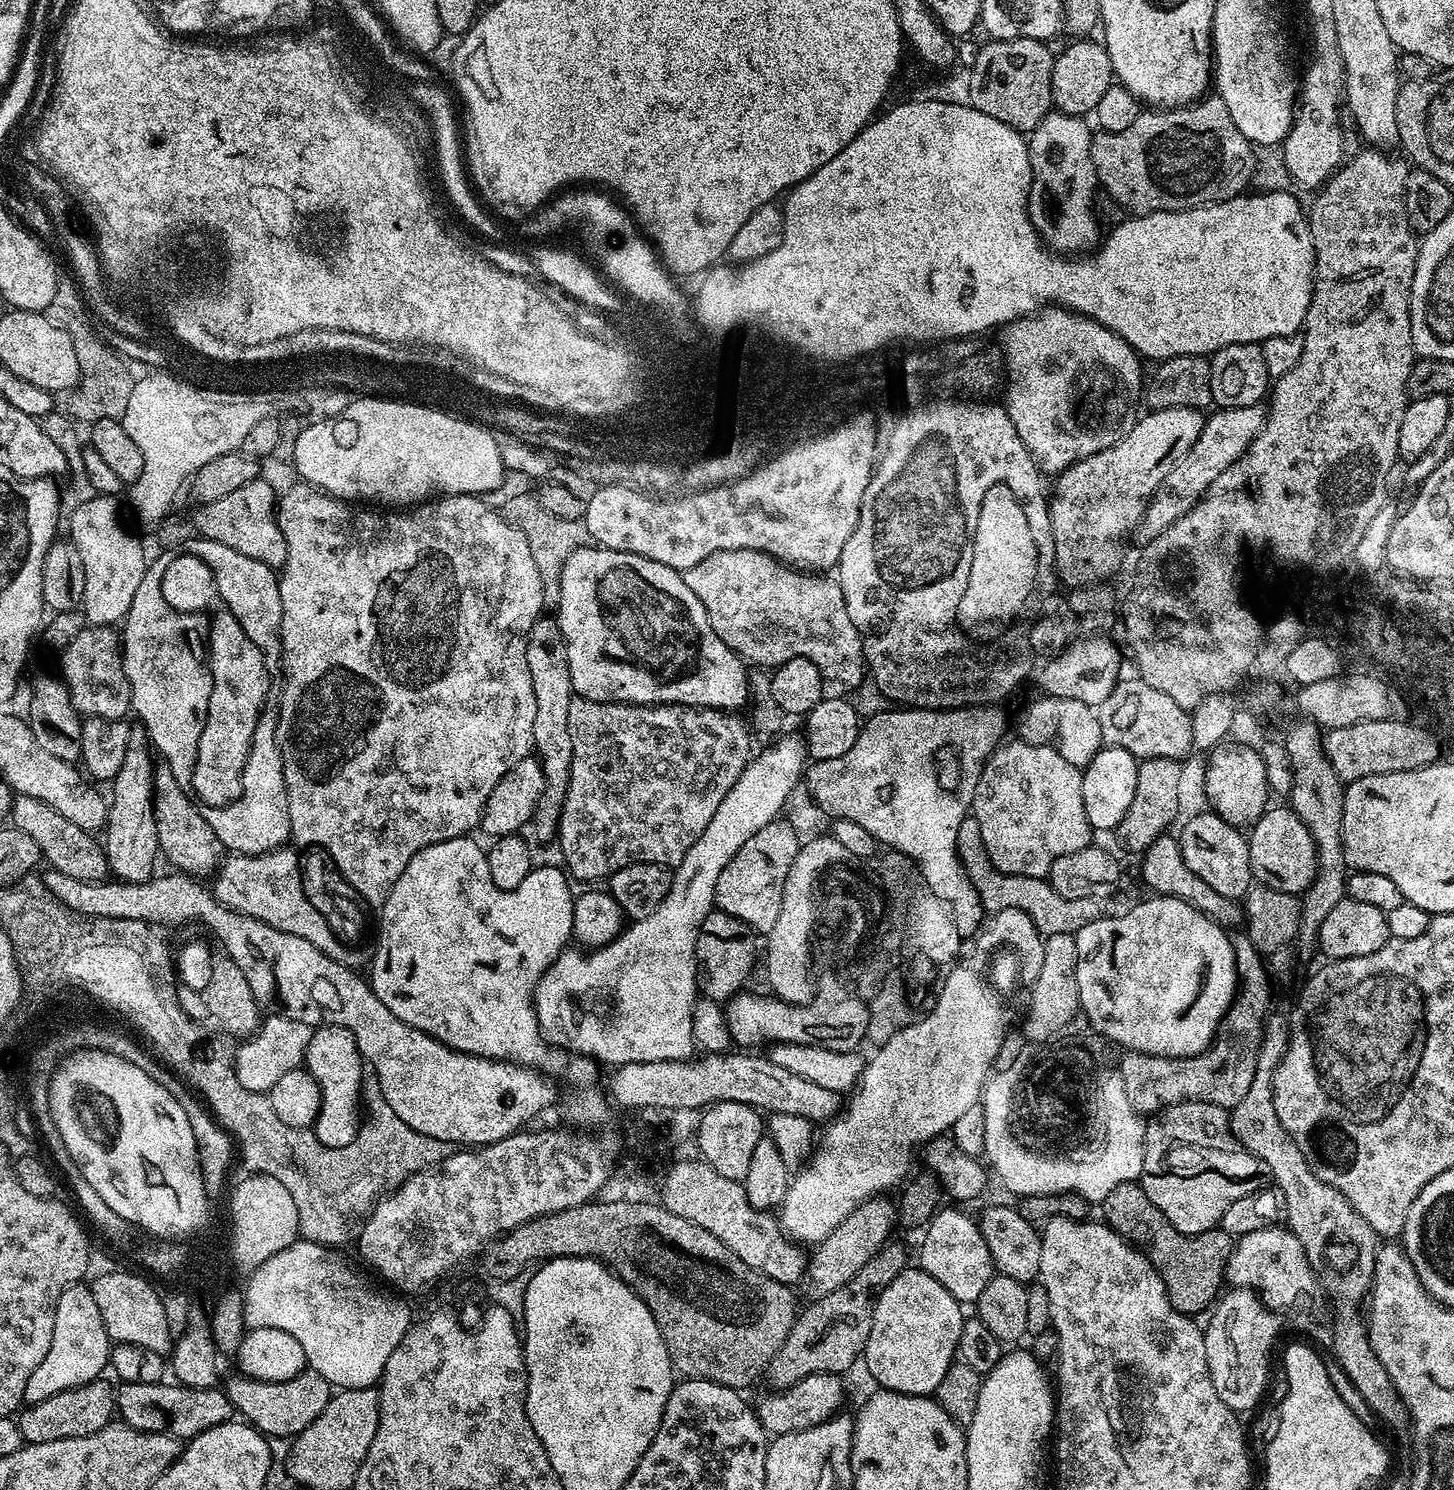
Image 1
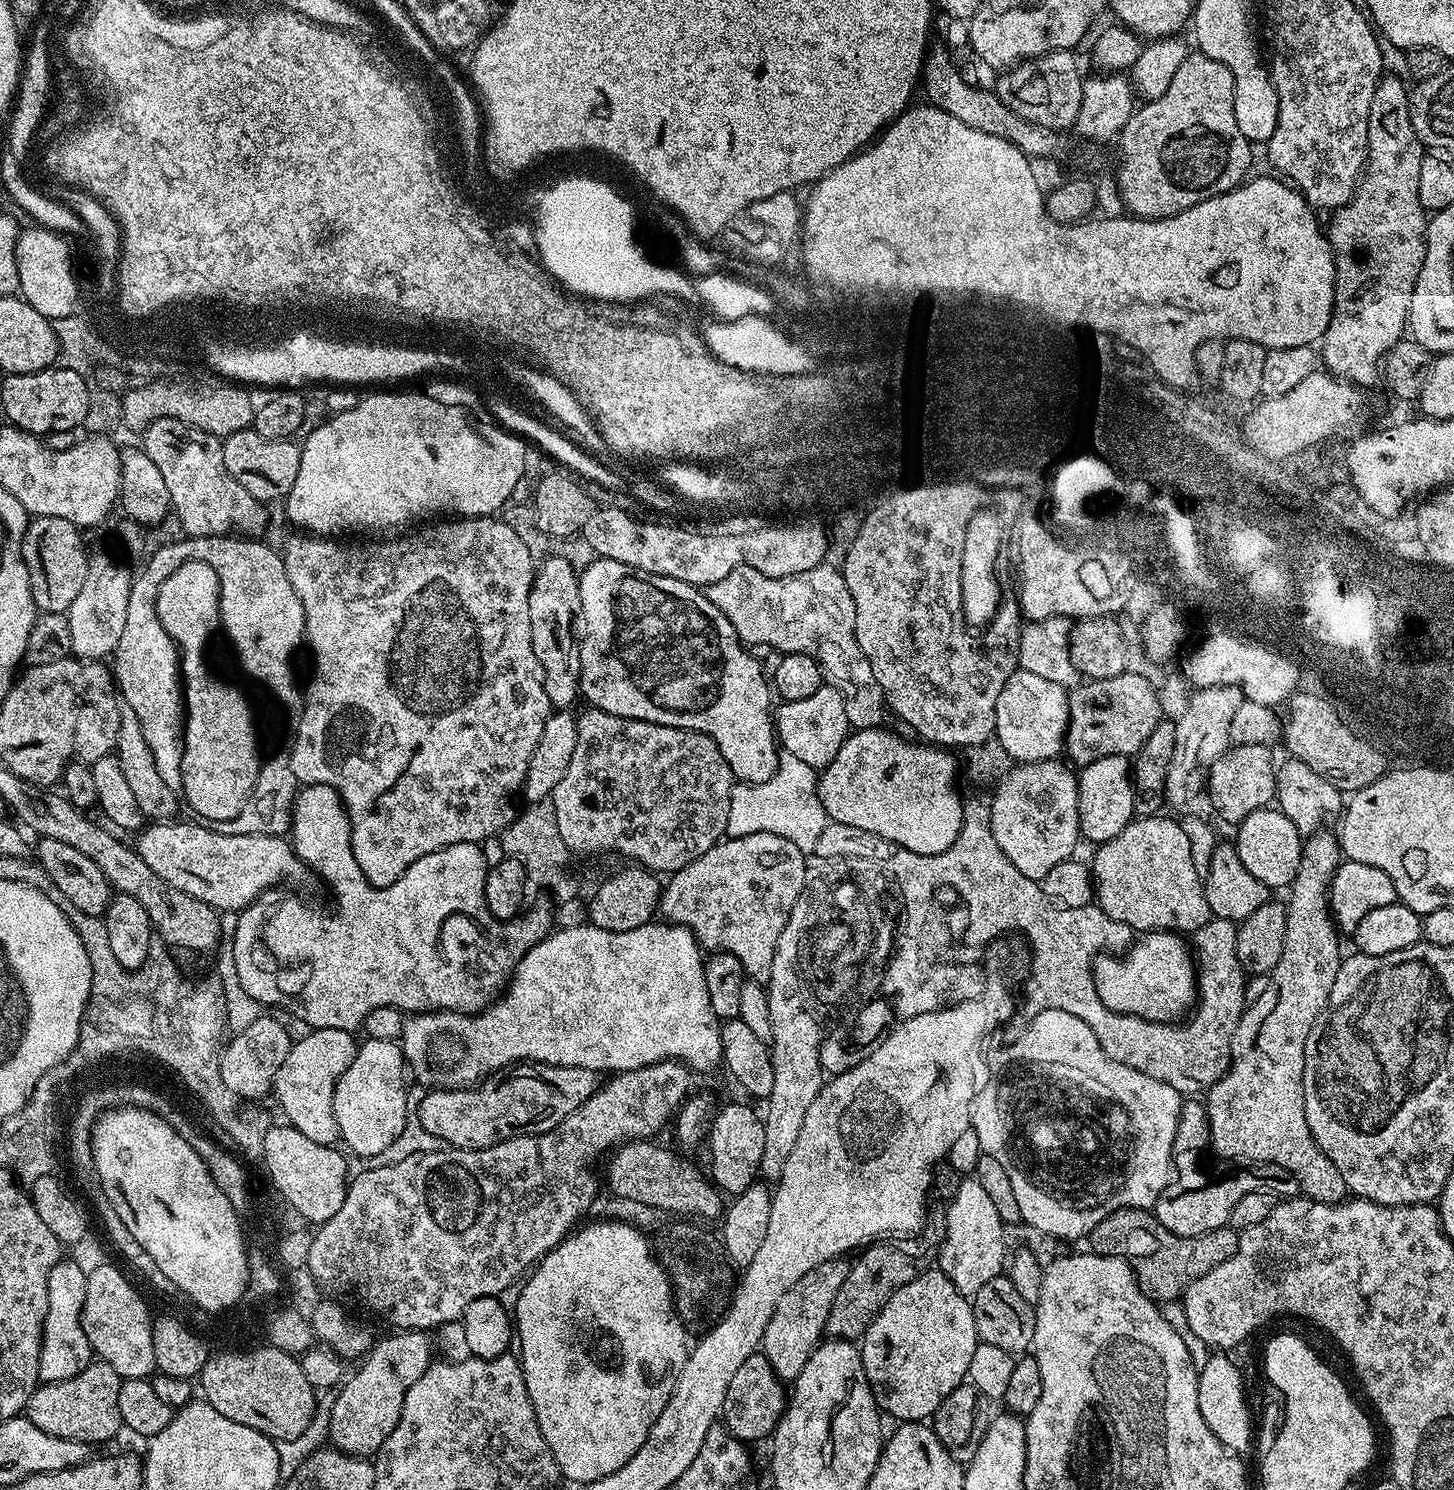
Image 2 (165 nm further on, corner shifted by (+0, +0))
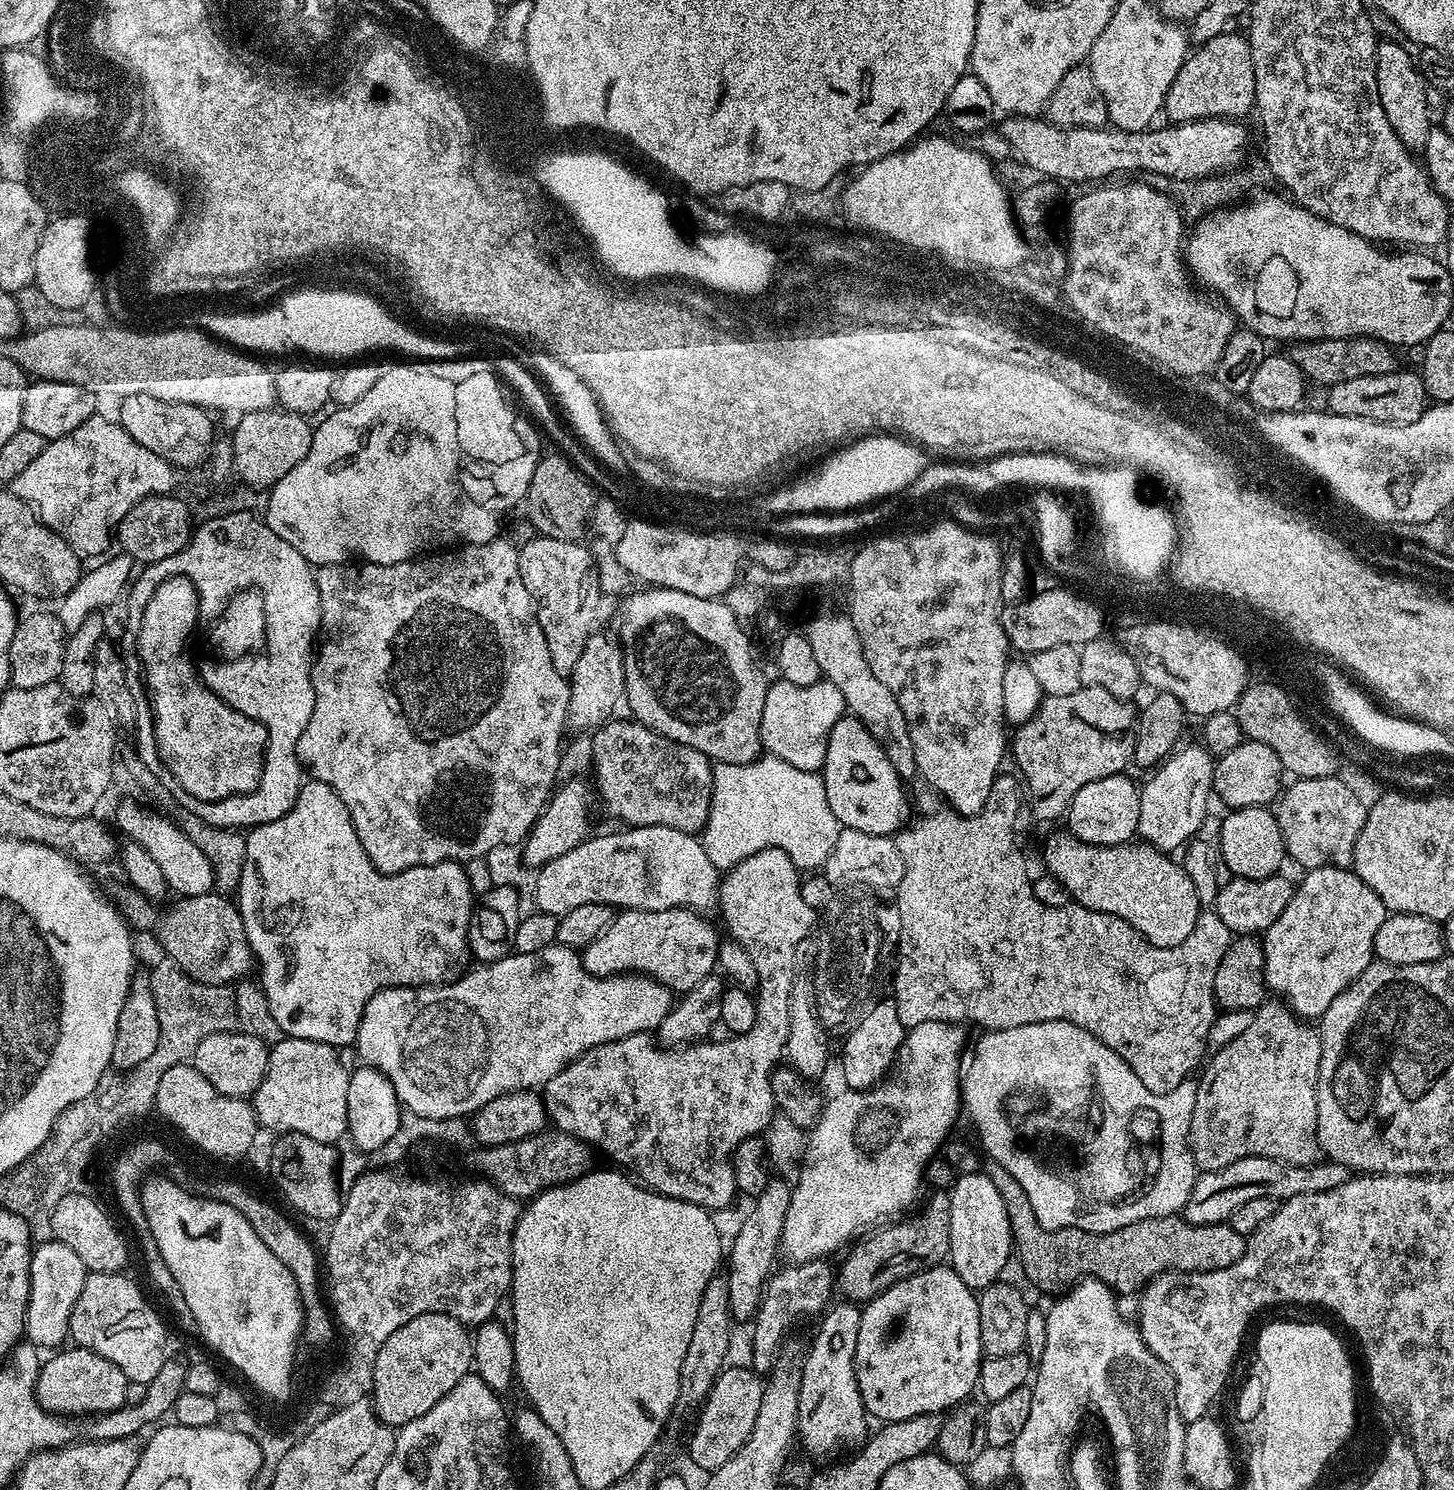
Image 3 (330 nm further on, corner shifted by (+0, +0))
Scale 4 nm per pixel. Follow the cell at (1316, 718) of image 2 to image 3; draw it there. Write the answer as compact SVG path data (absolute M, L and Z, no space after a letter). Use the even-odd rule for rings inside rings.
M1255 682L1249 683L1244 693L1240 695L1239 702L1236 703L1234 715L1241 733L1247 739L1262 742L1270 746L1274 754L1278 754L1289 777L1309 780L1331 776L1336 772L1327 748L1324 748L1323 744L1320 744L1316 737L1304 728L1300 720L1297 720L1284 695L1281 695L1276 688L1259 687Z

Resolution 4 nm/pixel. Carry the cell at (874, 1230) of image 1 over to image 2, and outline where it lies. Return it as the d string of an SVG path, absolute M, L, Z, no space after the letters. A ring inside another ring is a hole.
M837 1258L822 1262L822 1266L798 1278L774 1306L774 1314L770 1314L770 1322L764 1331L762 1351L780 1381L794 1382L798 1374L802 1374L802 1366L806 1366L816 1345L821 1343L828 1327L830 1306L834 1306L834 1298L838 1298L838 1290L842 1290L842 1282L848 1277L850 1264L846 1261Z

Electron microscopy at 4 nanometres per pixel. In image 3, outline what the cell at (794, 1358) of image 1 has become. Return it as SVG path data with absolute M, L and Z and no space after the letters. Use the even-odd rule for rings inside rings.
M936 1190L931 1194L933 1196L921 1210L920 1216L909 1215L885 1223L869 1231L865 1240L857 1239L847 1249L848 1257L845 1258L844 1265L838 1268L838 1292L839 1295L840 1292L844 1295L841 1297L845 1301L867 1302L890 1286L923 1272L925 1268L943 1265L948 1260L952 1197L944 1190ZM908 1218L909 1220L904 1220Z

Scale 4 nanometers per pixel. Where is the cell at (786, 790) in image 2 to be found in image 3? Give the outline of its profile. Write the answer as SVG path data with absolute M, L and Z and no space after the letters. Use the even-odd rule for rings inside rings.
M767 754L748 764L718 762L713 767L710 814L700 841L707 857L718 870L727 870L750 855L768 848L782 849L801 870L819 869L834 848L839 829L840 825L826 800L824 779L819 773L798 770L788 762Z

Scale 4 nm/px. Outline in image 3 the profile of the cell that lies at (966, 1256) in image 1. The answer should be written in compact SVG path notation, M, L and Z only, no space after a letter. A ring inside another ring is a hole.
M974 1171L957 1175L950 1195L950 1267L973 1290L997 1283L1003 1277L1000 1275L1008 1259L1014 1256L1010 1218L1006 1218L1006 1205L1002 1202L1002 1194L998 1194L998 1186L990 1182L987 1174Z

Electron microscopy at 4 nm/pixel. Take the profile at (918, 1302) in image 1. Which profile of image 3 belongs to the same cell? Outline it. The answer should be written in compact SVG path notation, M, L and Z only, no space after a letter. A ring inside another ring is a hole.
M950 1266L925 1268L863 1305L856 1347L856 1381L869 1417L877 1416L880 1422L887 1422L931 1412L947 1413L977 1391L981 1359L978 1296Z

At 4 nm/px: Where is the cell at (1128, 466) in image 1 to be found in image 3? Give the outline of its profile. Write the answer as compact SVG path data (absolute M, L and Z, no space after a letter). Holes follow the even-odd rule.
M1048 586L1045 592L1024 600L1016 608L1016 617L1012 624L1007 625L1009 645L1016 648L1020 654L1031 654L1038 650L1050 650L1050 646L1066 646L1074 644L1083 646L1095 640L1095 635L1100 631L1100 616L1093 608L1084 604L1075 591L1064 586Z

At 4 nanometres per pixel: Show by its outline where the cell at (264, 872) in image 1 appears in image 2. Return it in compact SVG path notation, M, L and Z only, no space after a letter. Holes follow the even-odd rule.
M152 822L139 829L134 847L142 862L170 886L186 890L221 913L239 913L262 893L277 886L292 886L303 878L306 865L284 836L222 834L203 823Z

